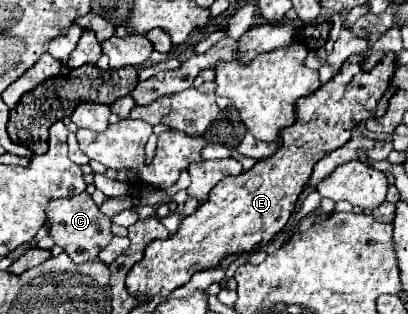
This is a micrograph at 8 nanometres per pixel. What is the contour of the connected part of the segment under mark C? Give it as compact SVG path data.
M86 191L80 195L48 201L46 223L48 223L48 237L52 237L54 243L60 245L74 263L84 263L84 261L96 259L98 253L114 237L110 231L112 221L98 209L98 205L92 201L90 193L86 193Z

